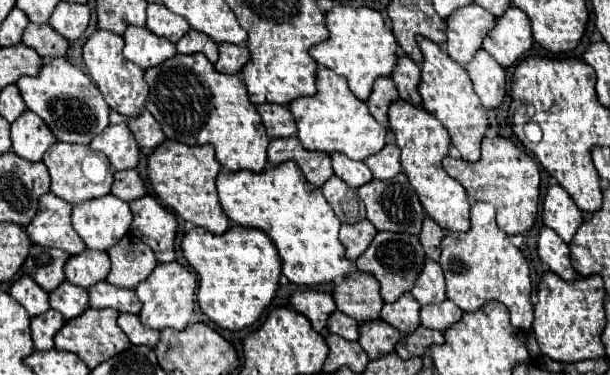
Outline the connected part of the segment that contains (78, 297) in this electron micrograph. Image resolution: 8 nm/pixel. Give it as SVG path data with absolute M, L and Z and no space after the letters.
M63 281L57 289L53 289L49 293L49 303L55 311L63 313L65 319L73 319L77 315L81 315L87 307L89 307L89 299L87 299L87 289L81 289L73 283Z

